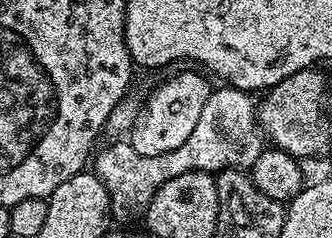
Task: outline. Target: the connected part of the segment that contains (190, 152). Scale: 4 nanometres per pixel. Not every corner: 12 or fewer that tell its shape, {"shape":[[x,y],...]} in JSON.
{"shape":[[212,89],[189,140],[140,156],[115,140],[94,155],[114,221],[142,219],[157,188],[263,151],[256,99]]}

